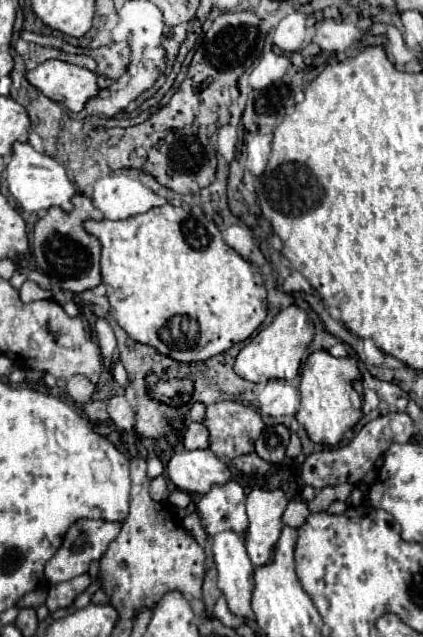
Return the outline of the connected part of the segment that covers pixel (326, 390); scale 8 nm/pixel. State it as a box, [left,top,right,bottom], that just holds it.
[297,351,361,445]

